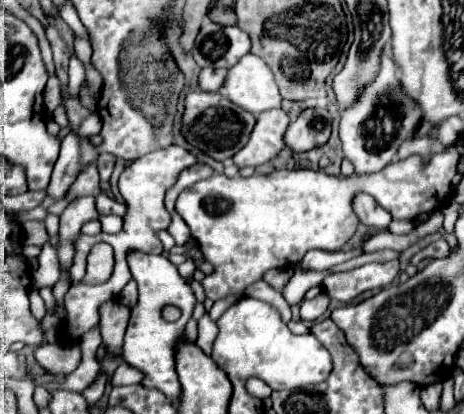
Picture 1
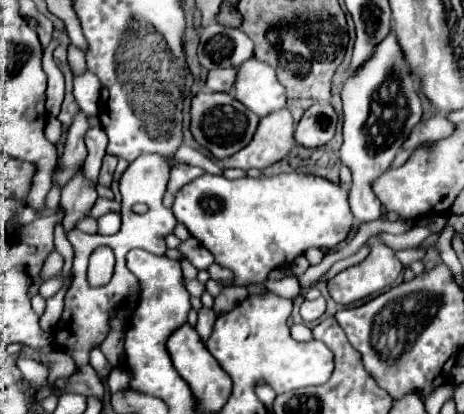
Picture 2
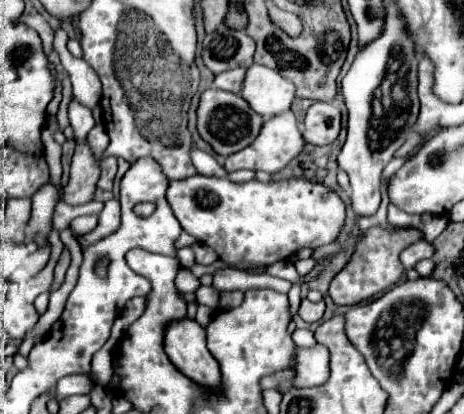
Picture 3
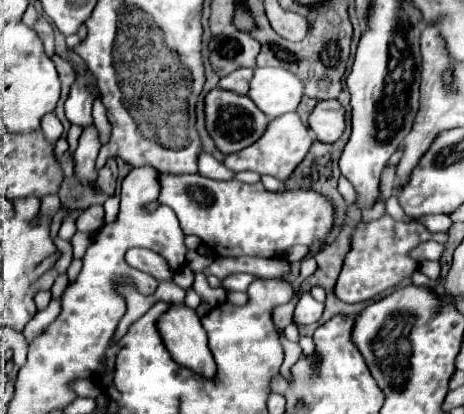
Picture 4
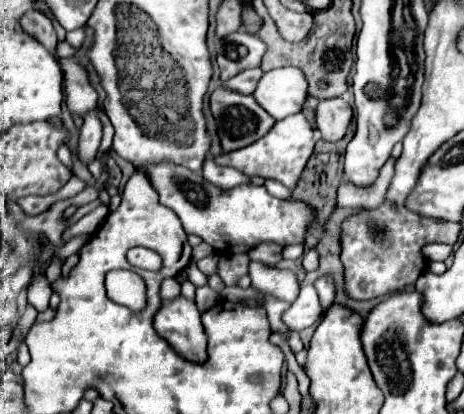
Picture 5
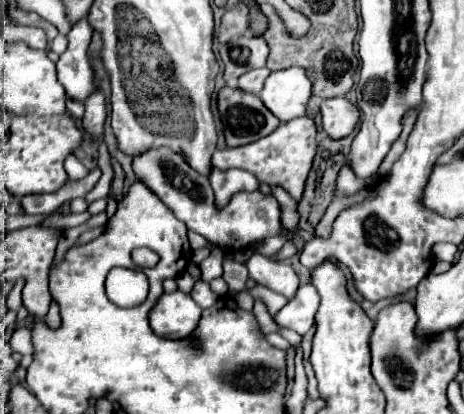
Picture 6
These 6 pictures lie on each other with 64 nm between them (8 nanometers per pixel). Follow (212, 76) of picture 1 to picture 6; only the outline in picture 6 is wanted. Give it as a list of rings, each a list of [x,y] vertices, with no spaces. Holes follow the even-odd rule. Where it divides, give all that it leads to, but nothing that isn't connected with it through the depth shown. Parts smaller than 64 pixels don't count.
[[[258,68],[254,72],[246,72],[244,76],[240,76],[238,80],[238,88],[242,88],[244,92],[252,92],[258,94],[264,88],[264,80],[270,76],[268,68]]]

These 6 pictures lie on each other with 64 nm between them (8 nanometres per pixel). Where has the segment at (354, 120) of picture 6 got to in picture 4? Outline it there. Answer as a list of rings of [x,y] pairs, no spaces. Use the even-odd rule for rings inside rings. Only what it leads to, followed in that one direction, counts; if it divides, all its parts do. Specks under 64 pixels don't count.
[[[338,100],[318,102],[310,114],[310,130],[320,142],[336,142],[346,128],[346,110]]]

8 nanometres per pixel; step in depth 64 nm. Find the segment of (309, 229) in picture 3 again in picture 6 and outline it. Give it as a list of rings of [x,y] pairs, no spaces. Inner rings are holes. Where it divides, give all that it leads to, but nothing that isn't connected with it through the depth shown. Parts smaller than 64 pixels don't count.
[[[154,148],[142,152],[140,156],[134,156],[132,168],[136,178],[144,182],[174,212],[174,216],[188,226],[188,230],[198,232],[216,246],[242,250],[264,238],[284,232],[280,226],[280,208],[274,196],[266,196],[262,192],[240,192],[226,208],[218,210],[214,206],[214,192],[208,178],[192,170],[182,154],[172,152],[172,148]]]

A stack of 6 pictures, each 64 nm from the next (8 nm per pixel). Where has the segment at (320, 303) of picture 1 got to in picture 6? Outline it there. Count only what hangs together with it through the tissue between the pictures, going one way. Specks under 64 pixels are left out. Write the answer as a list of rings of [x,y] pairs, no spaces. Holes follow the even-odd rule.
[[[312,284],[298,288],[296,296],[288,300],[288,304],[274,316],[274,322],[280,328],[296,330],[298,334],[306,334],[314,326],[314,316],[318,310],[320,296]]]

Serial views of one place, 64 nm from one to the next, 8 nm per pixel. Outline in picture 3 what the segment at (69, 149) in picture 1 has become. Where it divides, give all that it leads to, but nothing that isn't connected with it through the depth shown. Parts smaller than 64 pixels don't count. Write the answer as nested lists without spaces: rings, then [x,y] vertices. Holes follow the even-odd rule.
[[[72,98],[72,102],[68,104],[68,118],[70,124],[74,128],[76,140],[82,140],[84,136],[88,136],[88,132],[94,128],[94,118],[92,118],[92,110],[82,106],[76,98]]]

